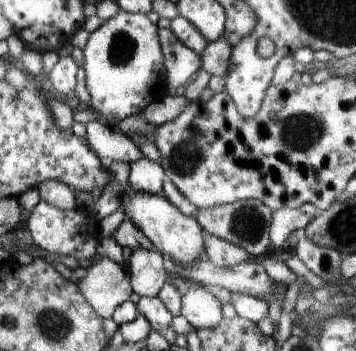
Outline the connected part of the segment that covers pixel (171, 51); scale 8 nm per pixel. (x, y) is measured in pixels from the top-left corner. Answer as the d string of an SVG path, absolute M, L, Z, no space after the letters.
M157 26L157 34L163 53L163 64L165 65L166 83L168 95L178 96L176 89L189 84L188 79L198 71L200 67L200 56L194 53L189 47L180 43L170 28Z

